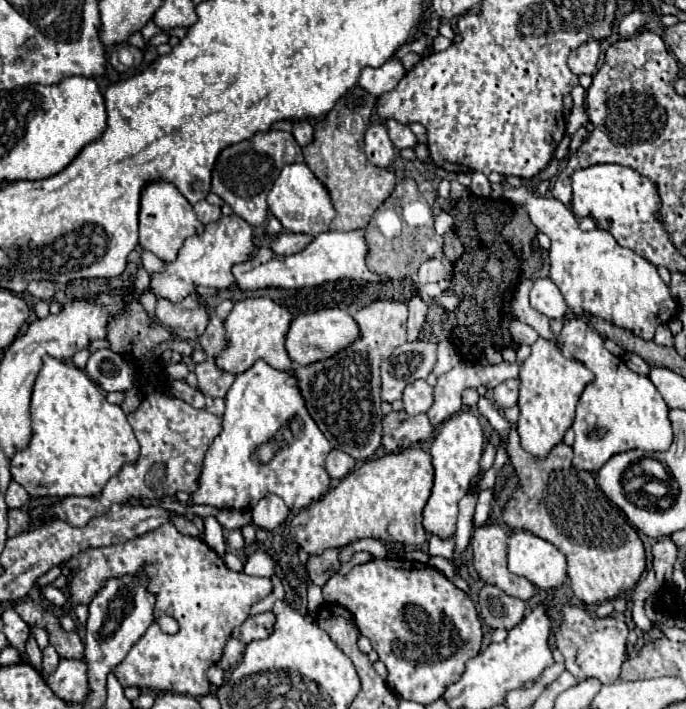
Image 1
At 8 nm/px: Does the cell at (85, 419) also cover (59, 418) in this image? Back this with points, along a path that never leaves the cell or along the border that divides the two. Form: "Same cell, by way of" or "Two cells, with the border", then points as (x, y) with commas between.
Same cell, by way of (83, 419), (68, 435), (58, 432)

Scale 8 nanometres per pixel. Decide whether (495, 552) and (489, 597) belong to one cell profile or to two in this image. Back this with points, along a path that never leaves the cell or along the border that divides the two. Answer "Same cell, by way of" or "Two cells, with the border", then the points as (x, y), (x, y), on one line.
Two cells, with the border (483, 584), (495, 585), (495, 587), (504, 591), (507, 595), (526, 602)

